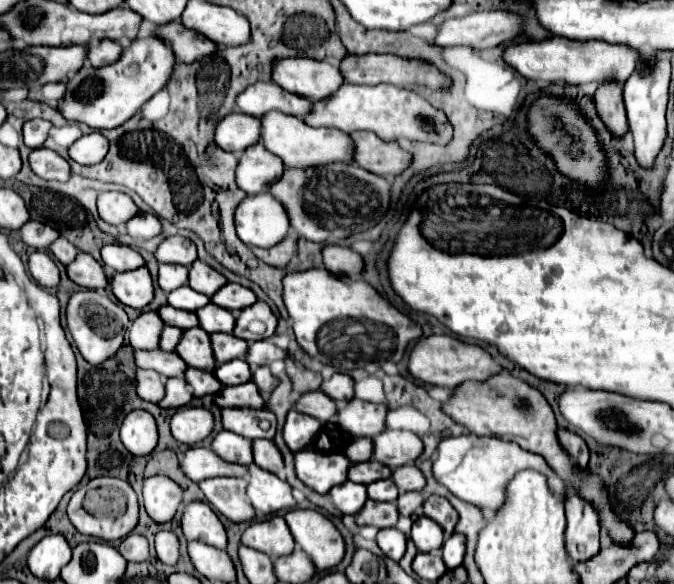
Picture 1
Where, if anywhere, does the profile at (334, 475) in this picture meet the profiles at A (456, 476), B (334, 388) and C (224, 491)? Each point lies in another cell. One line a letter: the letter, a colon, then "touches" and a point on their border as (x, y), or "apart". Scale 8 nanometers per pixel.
A: apart
B: apart
C: apart

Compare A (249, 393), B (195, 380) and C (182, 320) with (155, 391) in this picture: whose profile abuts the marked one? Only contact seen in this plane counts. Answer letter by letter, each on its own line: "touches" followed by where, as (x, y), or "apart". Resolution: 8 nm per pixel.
A: apart
B: apart
C: apart

